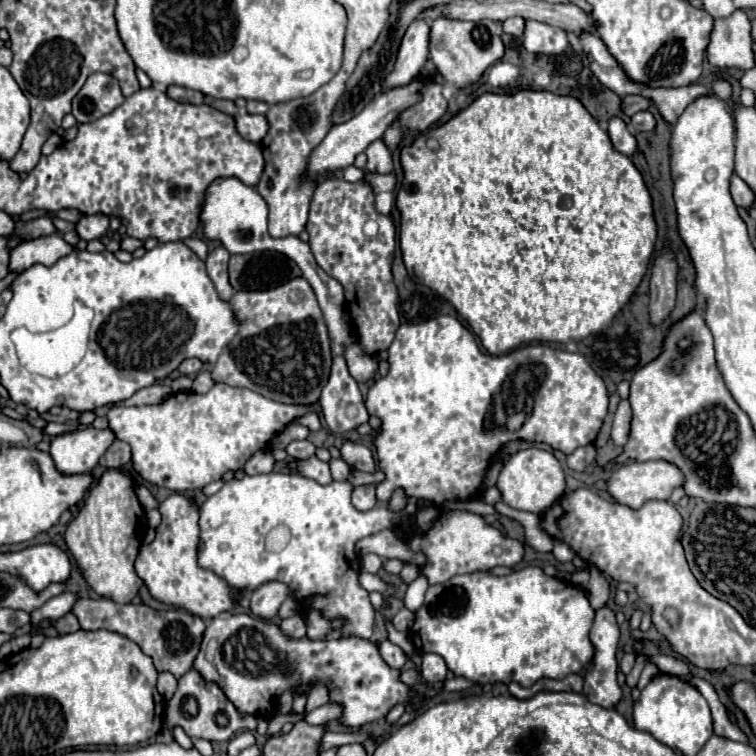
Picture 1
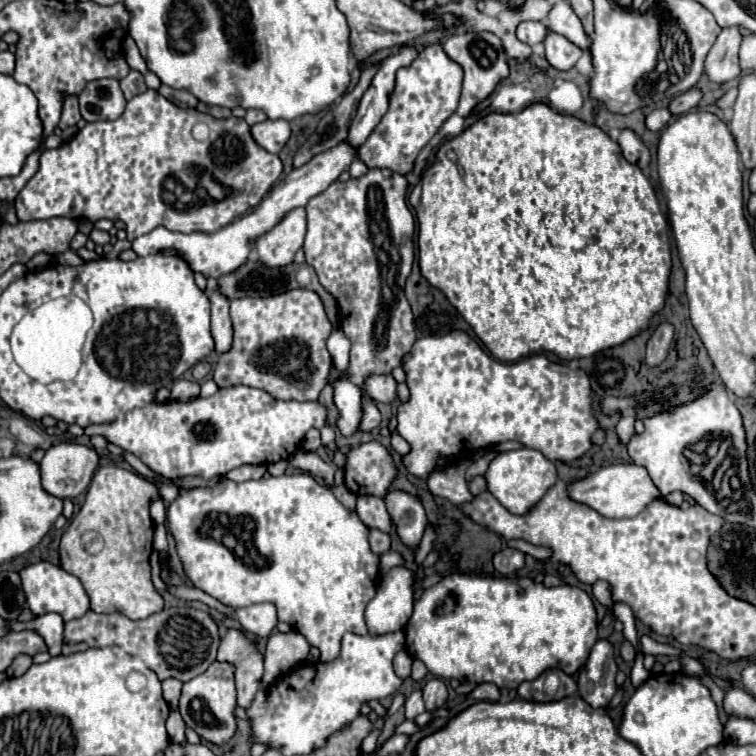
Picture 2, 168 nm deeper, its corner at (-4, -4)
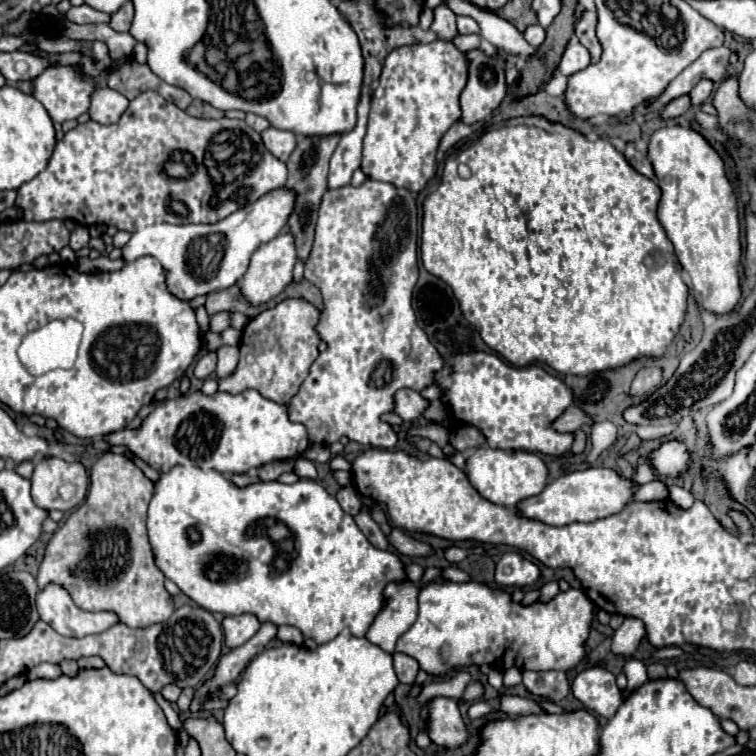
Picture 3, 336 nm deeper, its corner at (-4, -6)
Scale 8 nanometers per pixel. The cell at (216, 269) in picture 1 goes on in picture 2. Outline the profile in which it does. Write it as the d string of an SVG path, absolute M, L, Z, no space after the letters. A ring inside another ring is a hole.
M216 289L214 293L208 295L212 313L210 313L210 331L214 337L214 351L216 353L226 353L230 351L232 345L232 323L228 315L228 305L230 301Z

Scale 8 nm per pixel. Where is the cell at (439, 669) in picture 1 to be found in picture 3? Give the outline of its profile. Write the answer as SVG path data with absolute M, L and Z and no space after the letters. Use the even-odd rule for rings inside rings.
M434 697L428 703L428 709L430 715L426 719L424 731L430 735L432 743L440 747L456 747L466 741L466 725L454 699Z

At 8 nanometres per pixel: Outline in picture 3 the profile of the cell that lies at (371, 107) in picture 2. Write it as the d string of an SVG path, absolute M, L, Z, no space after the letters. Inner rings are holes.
M362 93L360 103L358 103L358 121L356 121L354 129L348 131L340 139L336 151L334 151L334 155L330 159L330 173L328 173L328 187L330 189L348 185L352 173L360 167L362 139L366 135L368 111L370 111L370 93Z

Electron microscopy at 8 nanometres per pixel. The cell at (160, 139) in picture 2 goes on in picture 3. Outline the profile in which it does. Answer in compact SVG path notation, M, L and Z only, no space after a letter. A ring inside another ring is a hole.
M144 91L140 93L136 99L130 101L128 109L124 111L124 115L120 117L118 123L114 125L100 125L100 123L94 123L94 121L86 121L82 125L78 125L76 129L72 129L70 133L64 135L64 139L60 143L56 143L54 147L54 153L46 165L44 171L40 171L32 181L24 183L20 189L18 189L18 197L16 197L16 205L20 205L20 209L24 211L24 221L50 221L50 219L72 219L80 225L96 225L96 223L104 223L104 225L114 225L122 231L128 231L128 233L134 233L136 229L140 227L146 227L146 225L154 225L154 223L174 223L174 225L186 225L186 223L218 223L222 221L224 217L232 215L236 209L244 207L244 205L252 205L254 201L258 201L262 195L266 195L268 191L272 189L278 189L278 187L284 187L286 185L286 163L276 159L272 153L266 151L260 135L250 129L246 125L246 121L238 121L238 119L198 119L198 117L190 117L186 111L178 109L174 103L166 101L162 95L158 95L156 91ZM234 169L238 171L244 171L240 179L234 179L232 183L226 183L230 179L230 173L236 173Z

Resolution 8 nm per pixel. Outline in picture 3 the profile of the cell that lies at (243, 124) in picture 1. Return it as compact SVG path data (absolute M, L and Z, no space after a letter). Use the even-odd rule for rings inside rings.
M268 127L266 131L262 131L262 141L264 141L266 149L282 161L286 161L296 147L294 133L292 131L282 131L282 129L276 129L276 127Z

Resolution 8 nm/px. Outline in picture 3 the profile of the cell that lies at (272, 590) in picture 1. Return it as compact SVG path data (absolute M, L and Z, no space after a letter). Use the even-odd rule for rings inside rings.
M252 613L234 615L234 617L224 617L224 619L222 619L222 629L224 629L226 645L234 649L234 647L244 645L248 639L252 639L252 637L258 633L260 621L258 621L258 617L252 615Z

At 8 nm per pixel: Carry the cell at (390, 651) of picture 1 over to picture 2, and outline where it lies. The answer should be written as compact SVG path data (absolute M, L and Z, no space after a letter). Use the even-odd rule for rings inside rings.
M398 651L394 657L394 671L400 679L408 679L412 669L412 657L406 651Z

